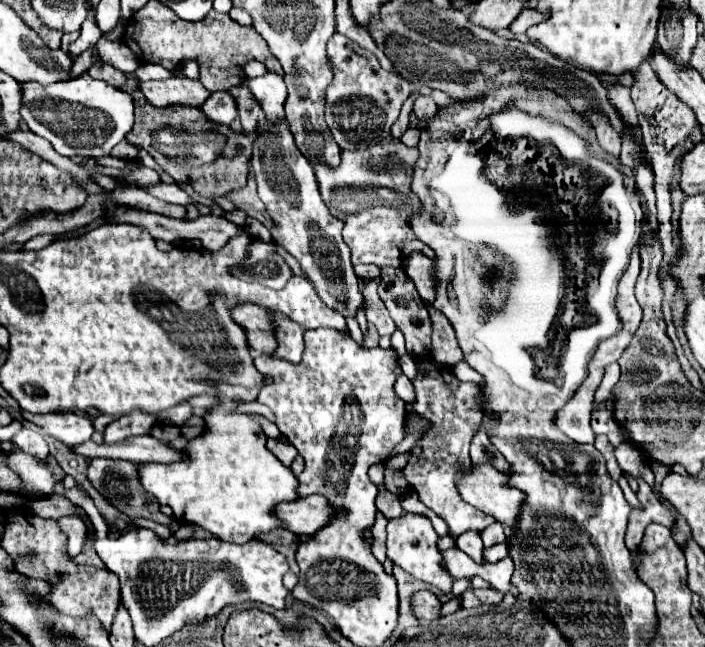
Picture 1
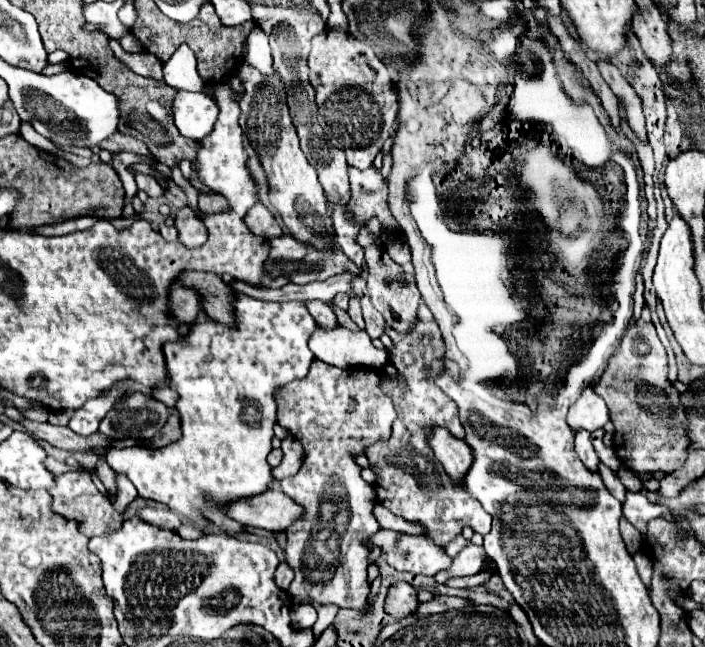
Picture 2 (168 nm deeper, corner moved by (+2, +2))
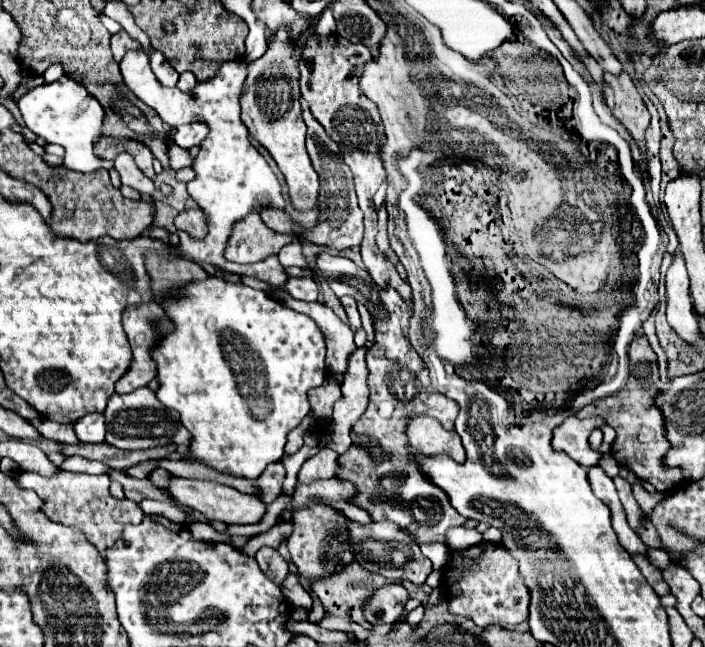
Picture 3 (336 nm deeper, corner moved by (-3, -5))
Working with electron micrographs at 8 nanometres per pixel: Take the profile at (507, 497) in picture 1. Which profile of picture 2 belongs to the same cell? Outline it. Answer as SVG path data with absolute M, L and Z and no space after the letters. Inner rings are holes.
M434 426L428 434L428 446L454 482L458 482L466 474L466 468L470 468L470 446L464 440L452 436L446 428Z

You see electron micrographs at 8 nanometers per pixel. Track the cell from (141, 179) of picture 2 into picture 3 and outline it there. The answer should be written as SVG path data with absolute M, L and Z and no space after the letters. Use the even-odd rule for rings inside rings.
M127 153L117 155L117 159L115 159L115 169L119 171L123 185L129 185L129 187L137 189L137 191L143 193L143 195L151 195L151 193L155 191L153 181L147 179L147 177L139 171L139 167L135 165L135 161L133 161L131 155L127 155Z

